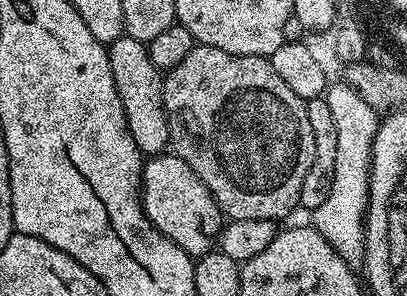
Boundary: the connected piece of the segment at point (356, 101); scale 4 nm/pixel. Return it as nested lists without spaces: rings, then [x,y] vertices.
[[[347,81],[333,82],[327,88],[326,98],[330,105],[330,114],[334,116],[334,129],[338,129],[338,153],[334,161],[334,185],[330,185],[330,197],[326,197],[323,205],[318,205],[318,209],[311,212],[310,223],[315,227],[330,245],[346,262],[356,265],[364,258],[364,216],[368,214],[368,178],[372,168],[372,146],[376,130],[380,127],[381,116],[358,93],[348,84]]]

